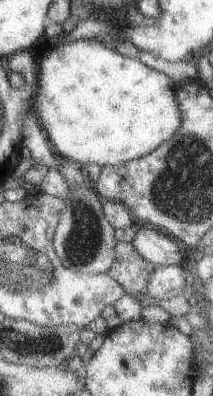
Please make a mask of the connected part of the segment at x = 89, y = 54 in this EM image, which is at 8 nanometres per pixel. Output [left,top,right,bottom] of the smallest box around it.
[34,38,182,167]

